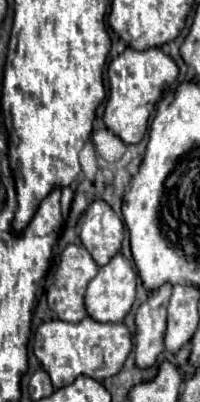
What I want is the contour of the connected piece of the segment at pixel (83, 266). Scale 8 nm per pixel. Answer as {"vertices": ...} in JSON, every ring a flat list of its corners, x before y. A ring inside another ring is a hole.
{"vertices":[[70,244,60,258,54,282,48,288,48,306,64,322,80,322,86,318,84,292,88,282,96,276,98,266,80,244]]}

